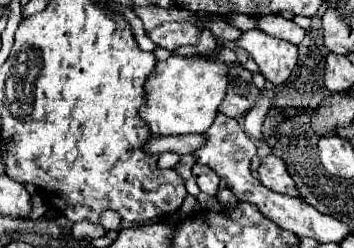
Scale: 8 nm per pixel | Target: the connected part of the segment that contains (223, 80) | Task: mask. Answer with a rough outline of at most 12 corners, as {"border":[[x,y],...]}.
{"border":[[171,54],[147,78],[155,136],[203,134],[225,98],[217,56]]}

